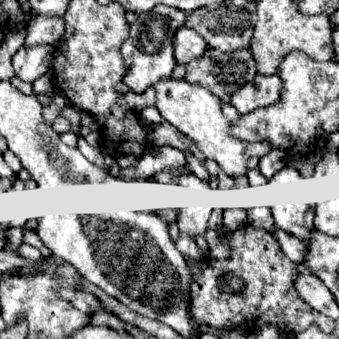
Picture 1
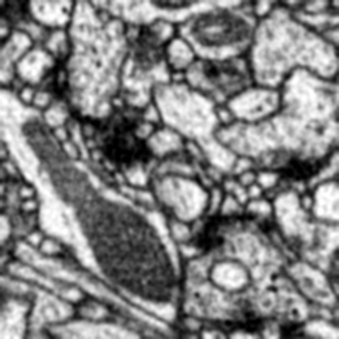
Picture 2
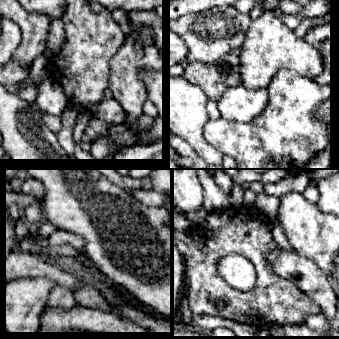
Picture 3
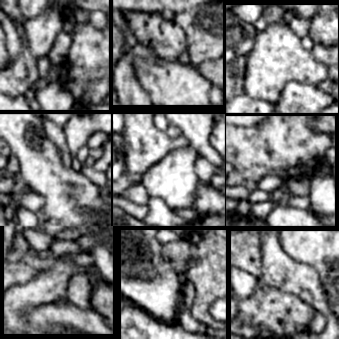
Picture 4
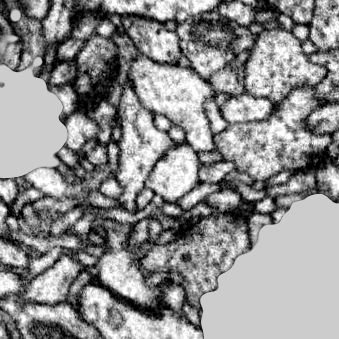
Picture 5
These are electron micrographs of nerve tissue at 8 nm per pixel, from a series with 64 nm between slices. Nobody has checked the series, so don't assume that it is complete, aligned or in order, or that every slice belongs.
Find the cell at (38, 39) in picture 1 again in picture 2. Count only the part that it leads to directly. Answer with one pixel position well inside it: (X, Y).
(57, 42)

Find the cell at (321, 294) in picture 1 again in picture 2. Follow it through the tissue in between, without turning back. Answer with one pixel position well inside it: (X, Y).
(314, 284)

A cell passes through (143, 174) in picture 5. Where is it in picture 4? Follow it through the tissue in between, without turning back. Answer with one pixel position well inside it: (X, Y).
(145, 144)

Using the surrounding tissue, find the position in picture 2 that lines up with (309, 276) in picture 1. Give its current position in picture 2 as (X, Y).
(308, 266)

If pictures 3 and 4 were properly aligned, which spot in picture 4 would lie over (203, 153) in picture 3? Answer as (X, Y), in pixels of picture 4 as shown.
(212, 156)

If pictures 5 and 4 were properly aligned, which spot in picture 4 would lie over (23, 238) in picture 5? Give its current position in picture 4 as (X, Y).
(24, 230)

